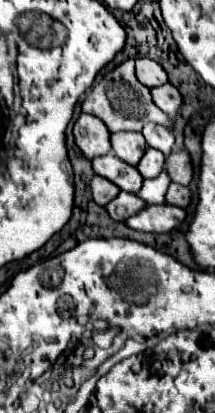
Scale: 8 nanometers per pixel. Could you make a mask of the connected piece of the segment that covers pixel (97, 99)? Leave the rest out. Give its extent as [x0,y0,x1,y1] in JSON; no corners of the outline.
[81,60,175,132]

